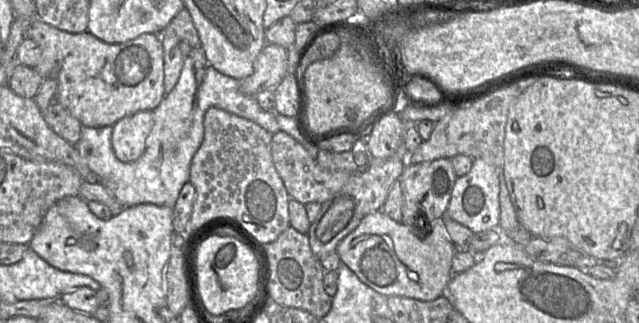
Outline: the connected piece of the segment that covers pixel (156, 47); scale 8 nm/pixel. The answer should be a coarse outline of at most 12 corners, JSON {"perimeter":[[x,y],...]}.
{"perimeter":[[39,18],[34,70],[85,127],[165,96],[159,34],[119,44]]}

